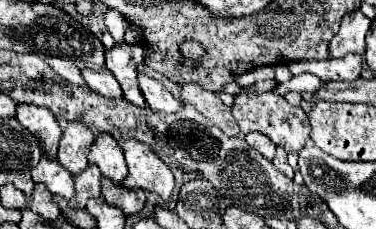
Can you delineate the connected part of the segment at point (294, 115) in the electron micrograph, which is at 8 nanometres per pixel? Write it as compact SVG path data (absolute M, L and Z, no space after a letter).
M245 92L235 96L235 102L231 106L231 112L237 120L237 124L241 126L243 134L249 132L261 132L265 136L269 136L277 146L283 146L287 152L299 152L309 134L311 134L311 126L309 126L309 118L303 112L301 106L291 106L283 96L275 94L275 92Z

